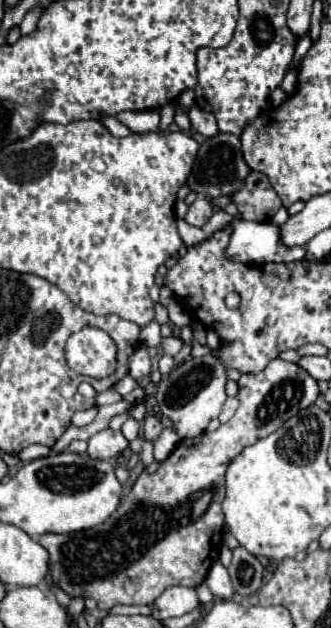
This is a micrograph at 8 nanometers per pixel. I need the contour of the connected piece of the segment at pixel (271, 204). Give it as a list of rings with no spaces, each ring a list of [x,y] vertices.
[[[250,172],[242,190],[232,194],[230,200],[238,206],[240,216],[252,222],[268,222],[282,208],[278,194],[272,192],[268,176],[260,172]]]

